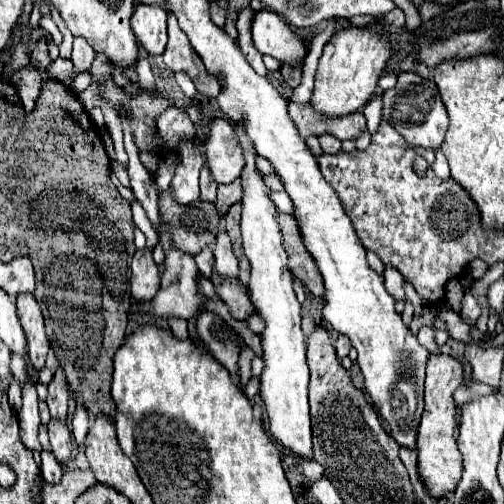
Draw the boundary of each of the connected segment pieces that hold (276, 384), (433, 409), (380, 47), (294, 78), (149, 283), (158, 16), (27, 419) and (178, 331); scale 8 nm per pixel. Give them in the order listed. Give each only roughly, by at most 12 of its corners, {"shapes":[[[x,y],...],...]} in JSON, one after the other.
{"shapes":[[[244,147],[248,291],[264,317],[272,437],[312,459],[306,341],[256,151]],[[430,355],[418,475],[432,499],[462,475],[456,403],[462,365]],[[380,21],[344,27],[318,61],[312,105],[364,107],[390,59]],[[282,65],[280,73],[288,87],[300,85],[302,67]],[[148,249],[130,265],[134,301],[152,301],[160,273]],[[138,3],[132,29],[150,55],[166,47],[166,9]],[[32,377],[22,385],[18,411],[20,439],[30,451],[42,451],[38,395]],[[166,319],[170,331],[178,337],[188,337],[184,319]]]}

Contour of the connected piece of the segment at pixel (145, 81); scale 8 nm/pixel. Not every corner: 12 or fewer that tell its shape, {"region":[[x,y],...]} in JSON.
{"region":[[138,55],[134,69],[146,91],[156,91],[150,63]]}

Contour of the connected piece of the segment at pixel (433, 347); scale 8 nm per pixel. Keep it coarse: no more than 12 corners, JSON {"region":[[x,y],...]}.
{"region":[[422,327],[418,341],[430,353],[440,353],[434,341],[434,329]]}

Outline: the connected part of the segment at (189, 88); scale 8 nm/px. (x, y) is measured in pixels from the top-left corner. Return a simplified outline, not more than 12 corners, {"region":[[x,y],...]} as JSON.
{"region":[[176,73],[176,83],[186,97],[196,95],[196,87],[186,73]]}

